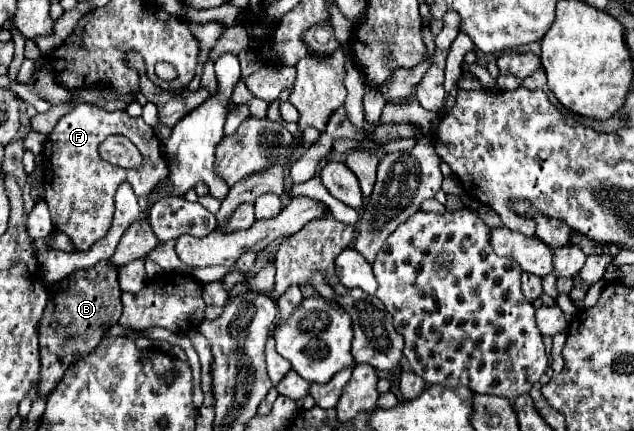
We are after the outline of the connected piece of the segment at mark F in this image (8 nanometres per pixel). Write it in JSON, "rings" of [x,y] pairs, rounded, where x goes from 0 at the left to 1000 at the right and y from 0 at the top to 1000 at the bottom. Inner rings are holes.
{"rings":[[[134,237],[93,274],[84,306],[71,325],[68,371],[71,469],[80,487],[87,538],[106,543],[118,580],[140,580],[172,538],[188,427],[203,422],[213,450],[221,455],[237,445],[267,399],[254,353],[254,329],[244,316],[244,302],[232,292],[226,274],[207,274],[200,260],[166,260],[162,251]],[[175,311],[191,311],[219,343],[226,362],[219,390],[188,390],[156,362],[159,329]]]}

